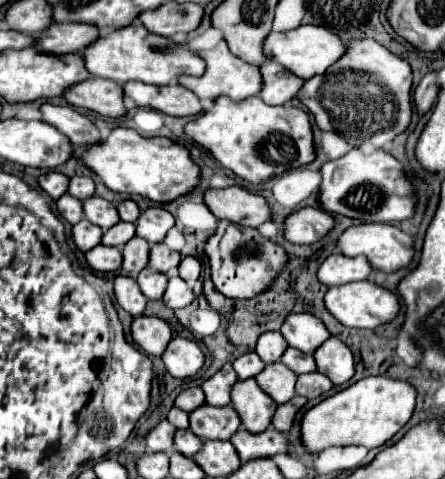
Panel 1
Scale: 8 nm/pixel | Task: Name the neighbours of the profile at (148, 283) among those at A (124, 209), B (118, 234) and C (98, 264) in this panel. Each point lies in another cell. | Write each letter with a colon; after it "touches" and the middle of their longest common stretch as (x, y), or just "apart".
A: apart
B: apart
C: apart

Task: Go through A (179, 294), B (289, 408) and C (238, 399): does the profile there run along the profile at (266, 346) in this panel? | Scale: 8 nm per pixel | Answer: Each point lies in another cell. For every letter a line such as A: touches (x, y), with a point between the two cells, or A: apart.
A: apart
B: apart
C: apart

